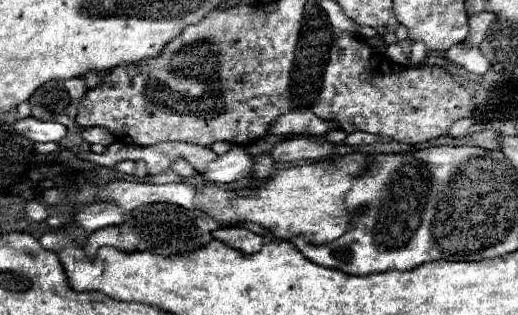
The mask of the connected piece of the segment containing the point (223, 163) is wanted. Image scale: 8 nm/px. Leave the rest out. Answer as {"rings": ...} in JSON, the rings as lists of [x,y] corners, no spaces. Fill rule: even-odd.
{"rings":[[[233,145],[227,153],[211,161],[207,171],[201,173],[201,177],[213,183],[231,183],[247,177],[253,171],[253,165],[255,165],[255,155],[247,153],[245,147]]]}

